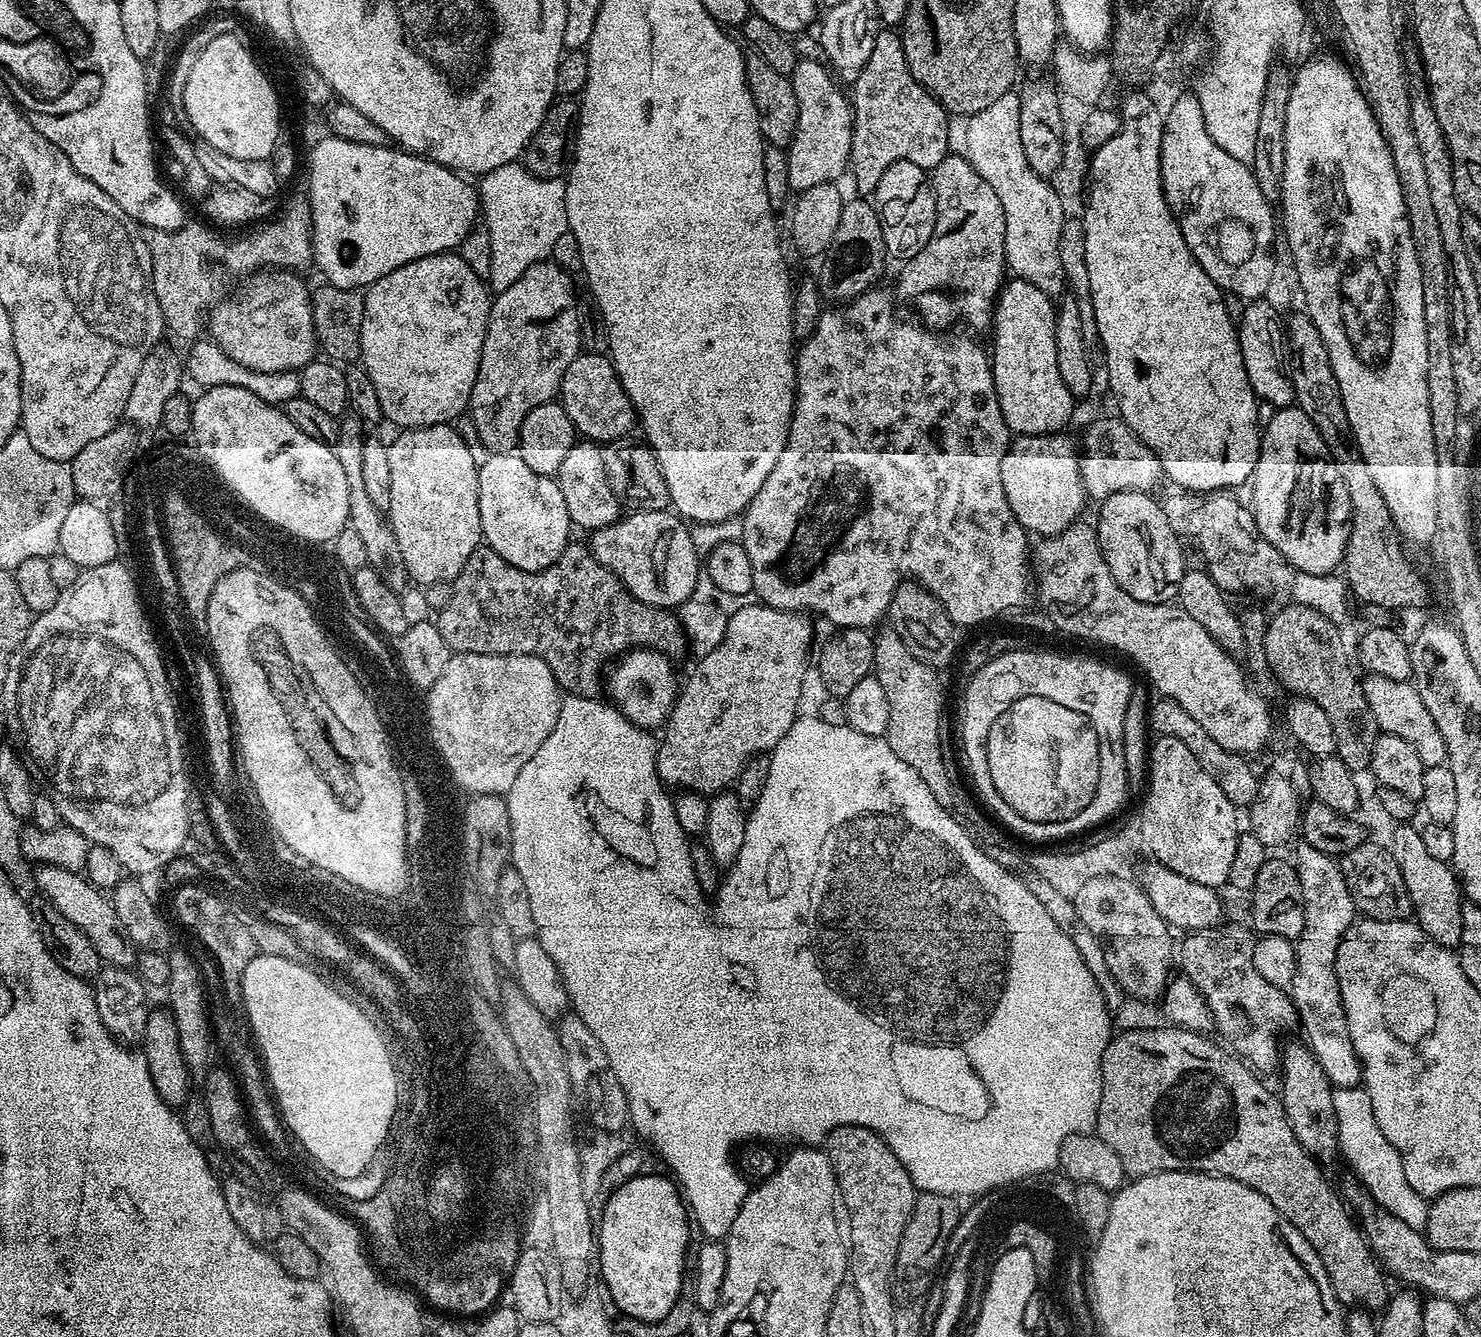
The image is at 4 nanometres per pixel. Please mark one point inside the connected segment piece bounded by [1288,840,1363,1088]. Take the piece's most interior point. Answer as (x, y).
(1329, 910)

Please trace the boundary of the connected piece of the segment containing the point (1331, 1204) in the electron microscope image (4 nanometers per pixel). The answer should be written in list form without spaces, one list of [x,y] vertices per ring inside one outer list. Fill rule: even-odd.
[[[1145,1026],[1117,1031],[1108,1041],[1106,1050],[1102,1054],[1102,1098],[1098,1102],[1094,1132],[1102,1142],[1106,1142],[1106,1146],[1110,1146],[1110,1150],[1114,1150],[1114,1154],[1118,1154],[1118,1158],[1122,1160],[1125,1177],[1149,1176],[1159,1172],[1210,1172],[1213,1176],[1234,1178],[1238,1182],[1258,1190],[1258,1194],[1265,1196],[1274,1206],[1274,1210],[1278,1210],[1278,1214],[1282,1214],[1282,1218],[1286,1218],[1290,1222],[1290,1226],[1294,1226],[1294,1230],[1298,1230],[1298,1234],[1302,1234],[1302,1238],[1306,1238],[1306,1242],[1310,1242],[1310,1246],[1318,1254],[1318,1258],[1330,1278],[1330,1286],[1341,1305],[1355,1306],[1360,1310],[1383,1309],[1389,1301],[1390,1290],[1384,1285],[1386,1276],[1381,1269],[1380,1262],[1372,1255],[1372,1247],[1365,1240],[1363,1231],[1358,1227],[1353,1213],[1346,1207],[1343,1199],[1338,1195],[1337,1189],[1335,1192],[1331,1182],[1324,1177],[1324,1172],[1320,1169],[1323,1167],[1301,1146],[1298,1138],[1294,1138],[1294,1130],[1286,1118],[1284,1106],[1280,1103],[1277,1093],[1273,1089],[1271,1092],[1260,1081],[1263,1079],[1239,1056],[1229,1051],[1223,1043],[1215,1044],[1214,1041],[1207,1040],[1209,1038],[1207,1035],[1191,1032],[1188,1028],[1156,1027]]]

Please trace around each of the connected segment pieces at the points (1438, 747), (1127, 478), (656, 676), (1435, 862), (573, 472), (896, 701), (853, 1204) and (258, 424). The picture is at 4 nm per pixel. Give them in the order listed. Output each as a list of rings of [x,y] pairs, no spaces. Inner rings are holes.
[[[1371,674],[1362,680],[1366,702],[1373,711],[1374,718],[1381,733],[1389,732],[1394,738],[1402,738],[1410,742],[1418,750],[1425,768],[1433,768],[1445,763],[1448,759],[1446,742],[1442,738],[1442,730],[1438,730],[1438,722],[1430,718],[1430,710],[1426,710],[1426,702],[1422,702],[1422,694],[1416,689],[1415,683],[1407,680],[1391,680]]]
[[[1104,416],[1096,420],[1084,432],[1084,444],[1082,440],[1082,455],[1080,456],[1080,481],[1084,483],[1084,491],[1093,501],[1105,500],[1110,494],[1130,490],[1131,492],[1155,493],[1160,480],[1165,479],[1164,467],[1159,458],[1153,454],[1147,446],[1130,430],[1125,420]]]
[[[634,648],[624,653],[611,665],[606,676],[606,692],[608,688],[609,694],[612,695],[611,703],[639,728],[659,729],[667,721],[672,707],[676,705],[678,680],[676,684],[676,672],[672,669],[672,664],[673,661],[664,653],[651,648]]]
[[[1400,822],[1395,825],[1392,832],[1392,844],[1390,851],[1394,862],[1402,870],[1402,878],[1406,882],[1406,890],[1410,894],[1412,911],[1415,923],[1420,925],[1420,929],[1430,937],[1435,944],[1441,944],[1443,948],[1459,949],[1460,939],[1462,938],[1462,889],[1460,881],[1453,869],[1447,863],[1426,851],[1424,843],[1425,833],[1420,828],[1411,828],[1413,825],[1408,822]]]
[[[585,439],[577,442],[570,450],[570,454],[566,454],[566,459],[554,479],[562,490],[562,498],[566,502],[566,514],[577,529],[595,530],[602,526],[610,526],[615,520],[620,519],[622,501],[612,492],[610,482],[606,478],[604,449],[599,443]]]
[[[884,627],[874,636],[874,674],[878,682],[882,682],[886,703],[890,705],[886,739],[891,750],[910,766],[910,770],[918,770],[922,782],[926,782],[934,798],[938,798],[938,806],[942,806],[942,810],[946,810],[958,821],[962,830],[970,834],[970,842],[974,842],[974,846],[978,846],[978,850],[982,850],[986,858],[994,858],[994,862],[998,862],[1003,868],[1019,869],[1020,856],[1016,853],[1015,846],[1008,841],[1009,833],[981,807],[962,775],[961,765],[960,768],[956,765],[958,752],[957,749],[956,752],[952,749],[954,728],[953,725],[952,728],[948,725],[948,720],[944,717],[944,688],[936,677],[939,676],[937,669],[914,658],[914,654],[910,654],[910,646],[902,642],[895,628]]]
[[[853,1124],[835,1128],[828,1135],[826,1151],[836,1175],[843,1211],[844,1208],[848,1211],[846,1240],[850,1245],[850,1283],[858,1290],[865,1310],[891,1309],[898,1242],[902,1242],[918,1190],[894,1150],[868,1128]]]
[[[214,386],[203,389],[199,394],[201,396],[195,397],[192,406],[191,435],[196,436],[196,444],[200,447],[201,454],[205,456],[203,459],[211,465],[216,475],[228,479],[229,485],[234,489],[235,499],[244,503],[246,507],[253,508],[266,523],[273,524],[281,533],[292,528],[292,532],[299,536],[332,542],[336,535],[349,523],[348,511],[350,510],[345,471],[342,470],[342,465],[338,462],[335,451],[329,445],[310,438],[310,434],[302,434],[302,430],[298,430],[298,426],[294,426],[294,422],[290,422],[290,418],[286,418],[284,411],[277,405],[267,404],[265,400],[258,398],[258,394],[254,394],[242,386]]]

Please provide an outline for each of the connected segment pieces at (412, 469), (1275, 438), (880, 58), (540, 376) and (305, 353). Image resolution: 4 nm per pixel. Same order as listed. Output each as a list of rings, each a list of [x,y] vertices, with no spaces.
[[[451,423],[435,424],[429,428],[410,428],[399,433],[401,436],[396,441],[388,444],[388,457],[390,458],[390,506],[386,510],[388,523],[391,525],[394,538],[397,539],[398,550],[400,551],[400,563],[403,571],[406,570],[413,576],[415,583],[420,586],[427,586],[430,583],[442,582],[443,580],[453,581],[457,574],[466,566],[466,558],[474,554],[476,548],[481,547],[484,531],[482,530],[482,518],[478,514],[478,474],[480,465],[474,462],[466,442],[462,442],[460,433],[456,431]]]
[[[1295,406],[1277,409],[1261,433],[1260,444],[1268,444],[1272,468],[1255,468],[1252,479],[1252,502],[1255,522],[1263,538],[1268,540],[1297,573],[1307,576],[1331,575],[1342,563],[1352,532],[1350,494],[1342,474],[1328,455],[1320,430],[1303,410]]]
[[[880,30],[874,38],[874,48],[870,58],[860,72],[855,73],[850,88],[850,103],[852,106],[852,159],[850,161],[850,177],[856,183],[861,197],[868,198],[875,193],[882,174],[894,162],[914,162],[920,168],[931,170],[942,162],[944,156],[949,155],[948,148],[948,120],[949,113],[934,97],[921,86],[908,72],[906,54],[900,41],[900,32],[896,30]]]
[[[546,259],[541,264],[528,268],[506,290],[502,290],[492,300],[492,309],[486,326],[486,342],[482,342],[482,362],[478,362],[478,378],[474,378],[474,390],[466,409],[472,417],[478,438],[489,453],[511,452],[520,443],[522,422],[534,406],[553,403],[560,391],[560,383],[574,358],[581,355],[580,327],[576,306],[578,295],[572,289],[573,277],[565,268],[559,268]]]
[[[273,268],[253,275],[240,292],[236,308],[217,307],[207,317],[206,332],[234,362],[255,372],[294,372],[318,352],[311,289],[295,271]]]

